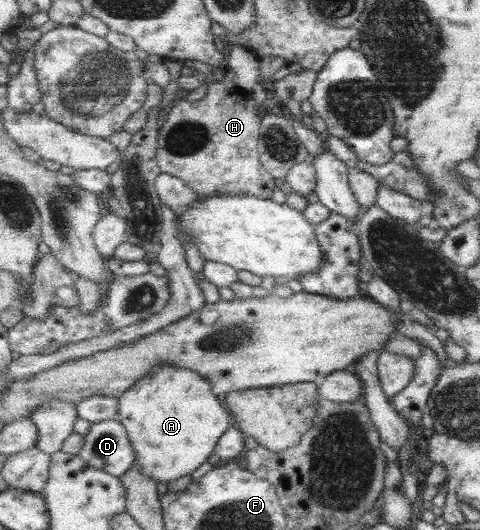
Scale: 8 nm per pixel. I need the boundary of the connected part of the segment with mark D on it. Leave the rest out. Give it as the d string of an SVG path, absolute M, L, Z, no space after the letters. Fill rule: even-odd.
M117 418L94 423L85 439L78 455L89 465L121 477L135 464L136 453L128 431Z

